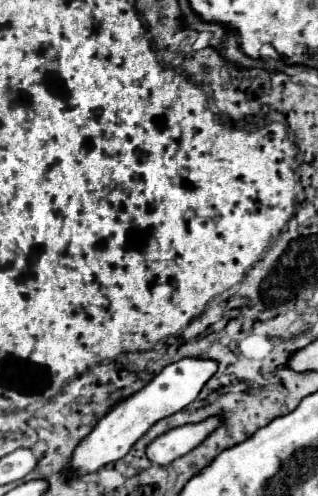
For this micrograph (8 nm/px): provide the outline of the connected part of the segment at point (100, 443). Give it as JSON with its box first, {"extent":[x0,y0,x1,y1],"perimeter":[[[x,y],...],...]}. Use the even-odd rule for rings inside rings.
{"extent":[68,358,218,474],"perimeter":[[[182,358],[178,362],[168,364],[158,376],[152,378],[150,384],[146,384],[136,396],[130,396],[128,400],[116,404],[112,412],[108,412],[96,428],[76,446],[76,452],[70,460],[68,474],[80,474],[80,472],[96,472],[102,466],[120,460],[134,442],[158,420],[180,412],[190,402],[194,402],[204,388],[204,384],[216,374],[218,362],[212,358]]]}

